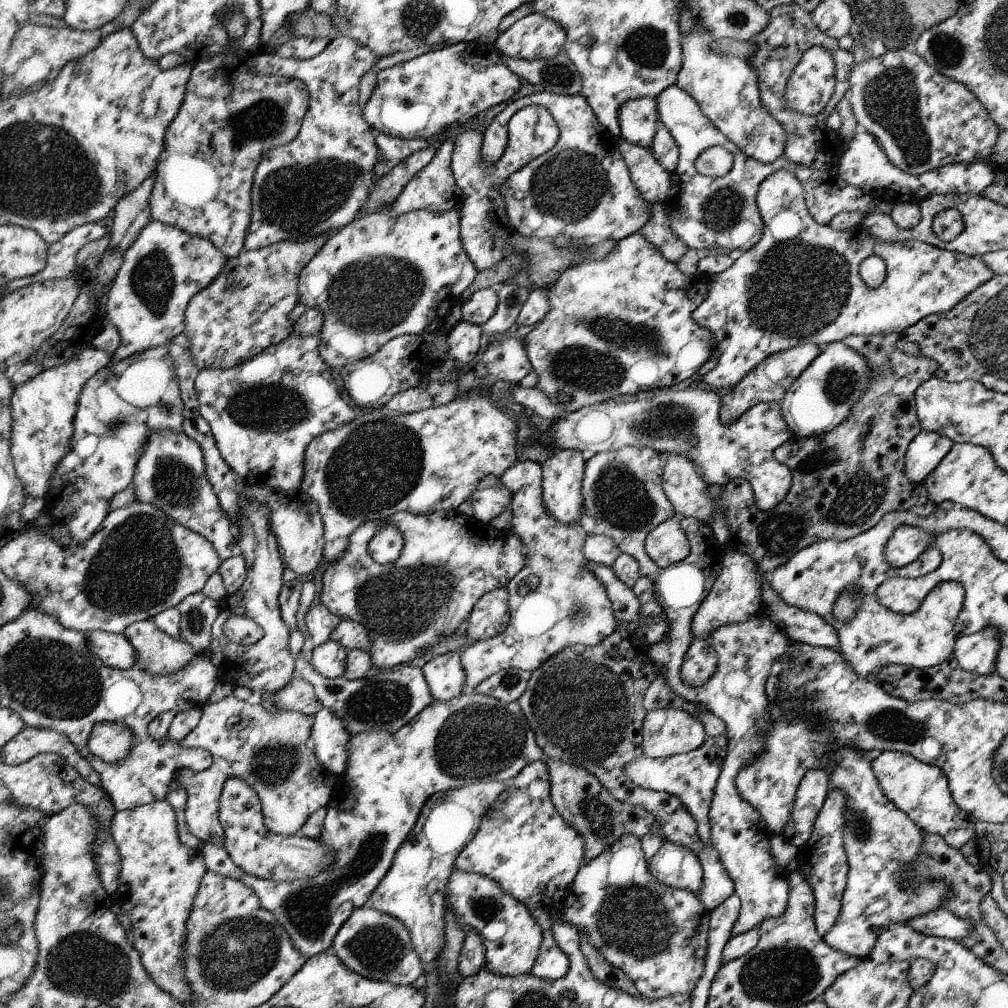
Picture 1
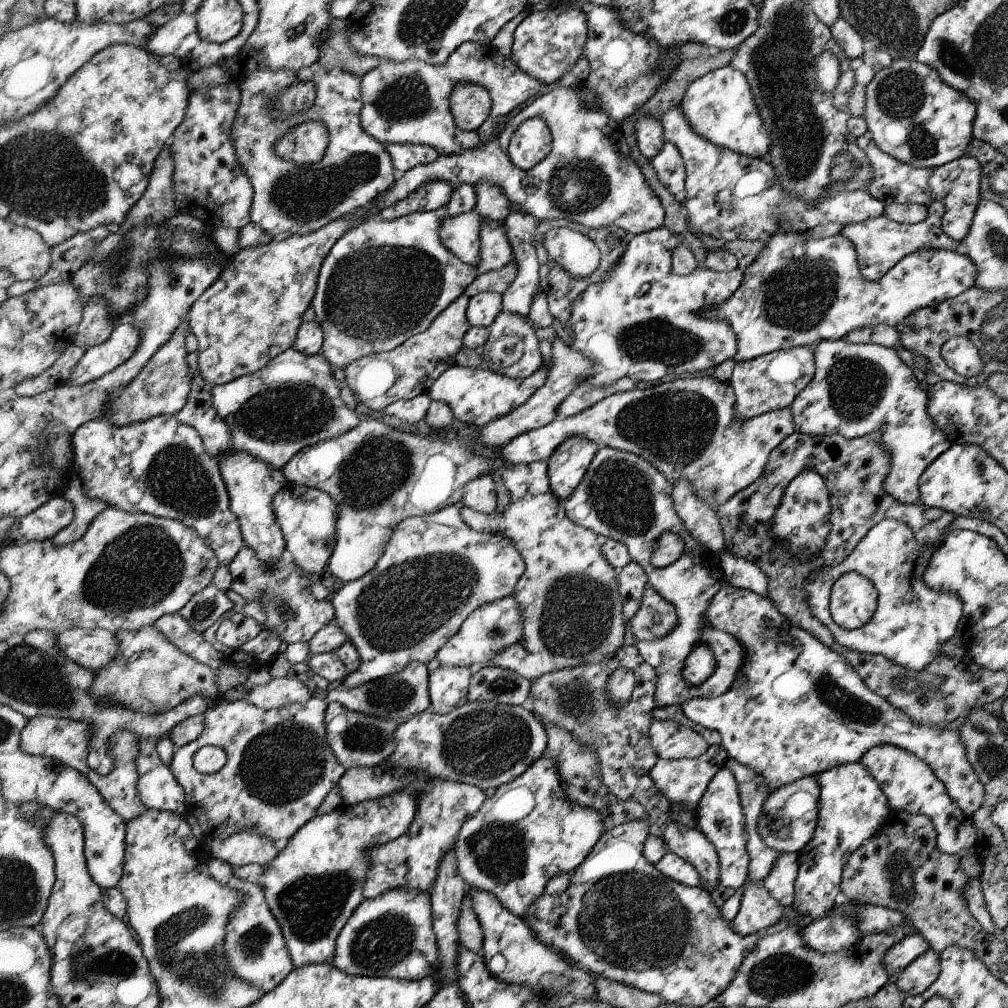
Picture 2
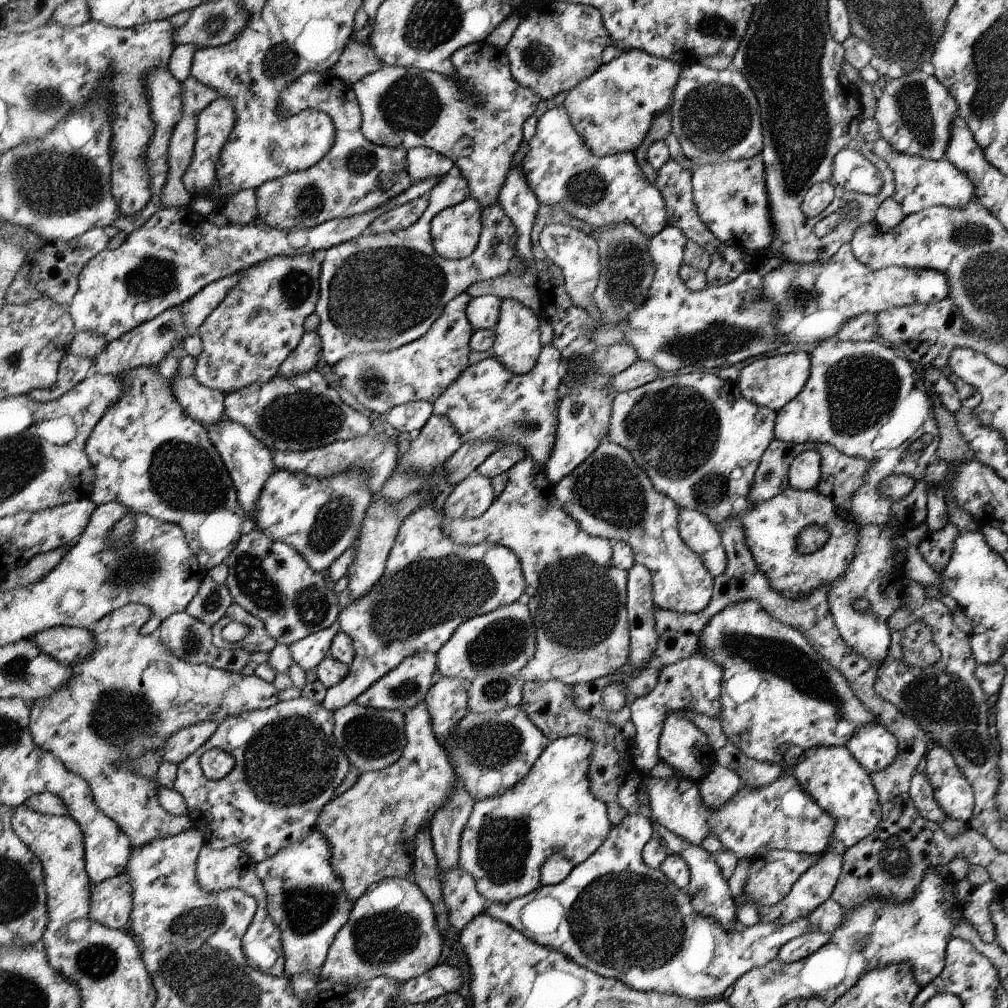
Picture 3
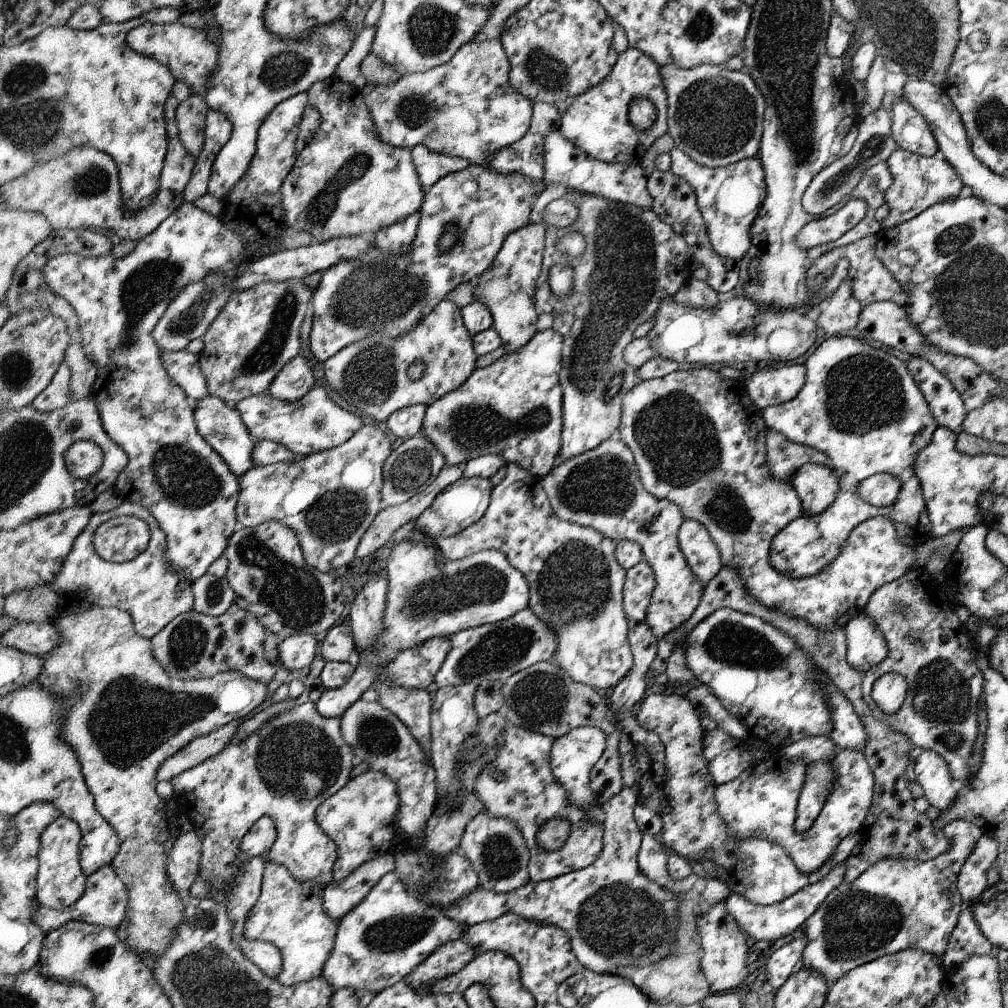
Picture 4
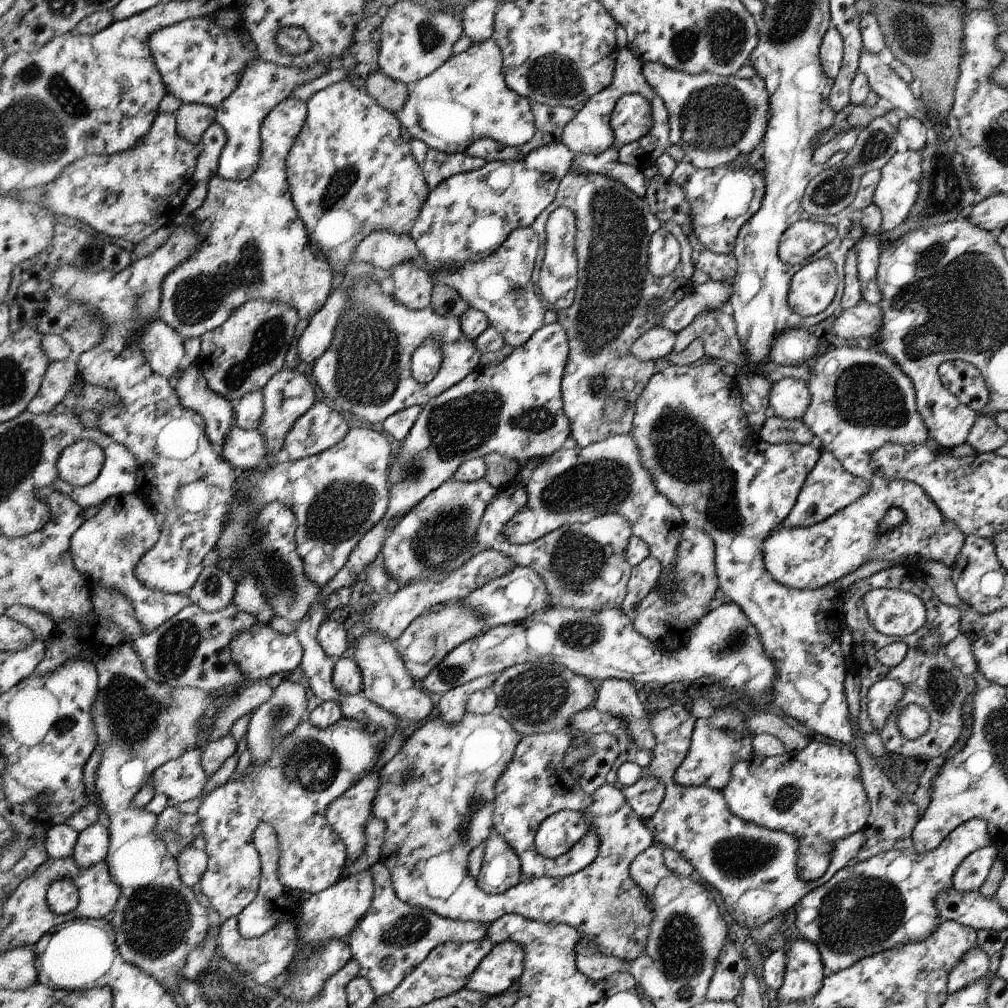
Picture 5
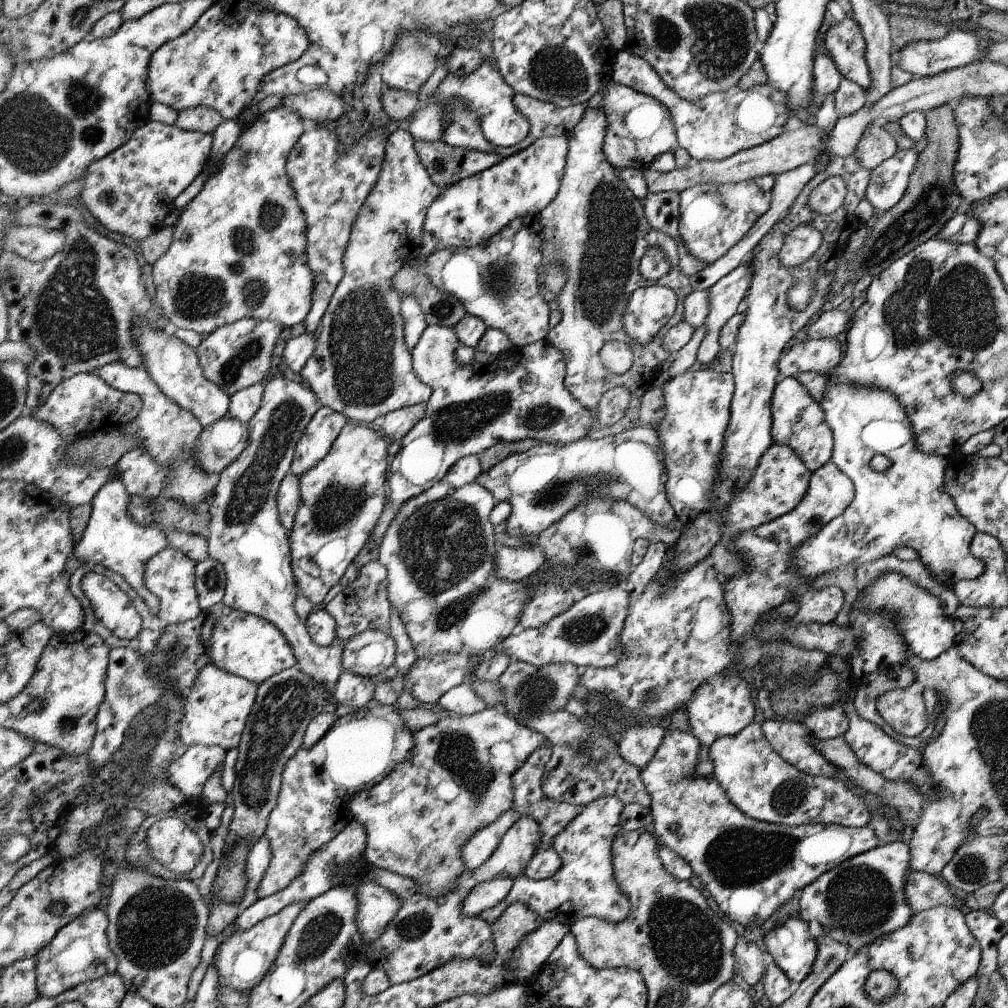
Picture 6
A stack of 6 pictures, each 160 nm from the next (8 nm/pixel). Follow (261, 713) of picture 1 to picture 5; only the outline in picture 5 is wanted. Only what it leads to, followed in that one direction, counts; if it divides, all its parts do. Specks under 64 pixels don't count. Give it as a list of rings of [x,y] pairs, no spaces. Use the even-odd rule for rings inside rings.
[[[342,718],[331,727],[319,729],[306,719],[291,732],[291,735],[282,740],[282,744],[275,748],[264,765],[260,767],[250,764],[241,780],[231,777],[225,785],[205,796],[198,815],[201,818],[200,827],[205,832],[210,862],[201,888],[222,922],[242,914],[244,907],[250,906],[258,894],[258,854],[257,848],[254,848],[255,844],[252,844],[252,836],[254,838],[256,827],[260,823],[268,823],[278,836],[278,876],[286,889],[319,893],[341,878],[347,862],[347,845],[327,819],[327,808],[342,796],[344,791],[354,787],[359,780],[370,774],[386,742],[388,736],[385,730],[376,723],[366,724]],[[196,747],[160,767],[151,778],[157,794],[169,796],[180,804],[200,798],[210,778],[203,765],[204,755],[205,748]]]

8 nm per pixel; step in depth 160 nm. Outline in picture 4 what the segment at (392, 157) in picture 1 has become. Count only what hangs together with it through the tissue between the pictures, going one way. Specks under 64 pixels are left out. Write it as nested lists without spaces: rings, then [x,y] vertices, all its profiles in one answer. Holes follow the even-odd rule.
[[[424,145],[414,147],[411,152],[414,155],[415,168],[418,170],[420,182],[424,186],[434,187],[445,176],[472,166],[469,160],[434,152]]]

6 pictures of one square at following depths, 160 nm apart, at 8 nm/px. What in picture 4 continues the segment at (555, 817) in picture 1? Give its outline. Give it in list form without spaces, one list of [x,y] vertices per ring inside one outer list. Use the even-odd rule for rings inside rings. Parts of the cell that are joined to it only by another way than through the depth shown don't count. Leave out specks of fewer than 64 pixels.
[[[578,727],[564,736],[557,737],[551,752],[551,769],[555,779],[569,792],[569,803],[585,808],[590,816],[603,823],[603,806],[596,800],[590,785],[591,772],[607,747],[606,733],[596,727]],[[484,810],[467,824],[460,846],[462,854],[478,873],[479,886],[483,889],[504,894],[516,891],[530,881],[528,868],[531,853],[514,821],[497,819]]]

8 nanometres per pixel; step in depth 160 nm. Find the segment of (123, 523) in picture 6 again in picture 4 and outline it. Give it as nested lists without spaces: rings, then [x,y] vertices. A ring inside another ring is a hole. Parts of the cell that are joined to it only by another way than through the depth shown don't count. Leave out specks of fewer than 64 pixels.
[[[125,501],[120,508],[107,513],[96,513],[90,526],[76,539],[71,556],[54,586],[61,603],[61,615],[85,611],[92,607],[118,607],[130,611],[136,618],[137,629],[143,637],[153,639],[181,614],[195,610],[195,583],[187,574],[178,573],[167,560],[169,536],[151,509],[142,503]],[[137,516],[150,523],[153,537],[148,550],[136,560],[115,563],[102,558],[97,551],[94,537],[98,529],[116,517]]]

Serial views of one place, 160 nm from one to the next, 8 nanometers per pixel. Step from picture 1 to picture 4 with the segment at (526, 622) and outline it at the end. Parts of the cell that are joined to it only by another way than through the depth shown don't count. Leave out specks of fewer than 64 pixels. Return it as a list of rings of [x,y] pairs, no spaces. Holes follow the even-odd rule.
[[[509,463],[504,480],[495,485],[491,492],[491,504],[483,518],[454,536],[438,537],[436,546],[451,561],[459,561],[490,549],[506,554],[510,564],[527,577],[531,593],[528,608],[533,609],[540,620],[551,625],[559,637],[558,651],[555,652],[553,662],[576,682],[587,684],[605,695],[635,666],[626,609],[623,607],[627,569],[615,555],[617,541],[605,537],[595,528],[563,521],[554,514],[542,479],[519,464]]]

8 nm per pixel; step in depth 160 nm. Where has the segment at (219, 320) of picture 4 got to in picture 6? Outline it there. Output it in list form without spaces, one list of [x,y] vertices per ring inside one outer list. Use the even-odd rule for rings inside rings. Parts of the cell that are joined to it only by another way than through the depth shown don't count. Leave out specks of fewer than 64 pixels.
[[[244,317],[235,323],[217,328],[212,334],[207,335],[197,348],[208,380],[233,395],[268,378],[272,364],[272,348],[280,332],[281,324],[259,321],[252,317]]]

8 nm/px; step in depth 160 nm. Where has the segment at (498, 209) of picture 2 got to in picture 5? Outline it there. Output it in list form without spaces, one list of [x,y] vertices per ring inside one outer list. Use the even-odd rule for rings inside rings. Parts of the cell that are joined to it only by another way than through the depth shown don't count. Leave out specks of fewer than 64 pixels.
[[[493,38],[472,44],[468,50],[452,56],[431,75],[410,86],[409,100],[396,116],[412,139],[424,141],[430,148],[447,153],[464,153],[475,140],[481,138],[495,140],[507,147],[517,147],[526,144],[535,135],[535,115],[531,102],[515,93],[507,84],[503,53]]]

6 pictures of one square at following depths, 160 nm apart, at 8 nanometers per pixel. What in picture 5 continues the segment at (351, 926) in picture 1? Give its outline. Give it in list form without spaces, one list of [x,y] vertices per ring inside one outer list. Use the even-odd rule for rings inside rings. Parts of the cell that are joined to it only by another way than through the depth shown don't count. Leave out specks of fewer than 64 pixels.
[[[381,860],[376,861],[369,867],[369,870],[374,876],[374,902],[364,918],[358,923],[355,931],[349,936],[348,944],[351,958],[359,966],[359,976],[370,981],[377,999],[394,991],[440,944],[478,942],[486,938],[488,931],[490,931],[488,923],[454,920],[403,901],[395,892],[390,869]]]

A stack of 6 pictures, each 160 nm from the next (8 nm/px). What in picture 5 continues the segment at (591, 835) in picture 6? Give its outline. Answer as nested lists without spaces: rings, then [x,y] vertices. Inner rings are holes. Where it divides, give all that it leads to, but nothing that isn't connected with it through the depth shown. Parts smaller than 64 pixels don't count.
[[[466,712],[465,717],[459,720],[459,723],[447,723],[442,717],[437,716],[435,719],[426,721],[424,725],[419,727],[405,740],[403,746],[399,752],[380,770],[378,774],[382,778],[382,788],[374,800],[374,806],[372,806],[372,816],[379,818],[385,822],[384,840],[380,851],[380,860],[387,865],[391,871],[391,879],[394,881],[395,892],[399,895],[399,898],[411,905],[416,905],[421,909],[428,909],[432,912],[439,913],[440,916],[448,917],[454,920],[472,921],[494,923],[503,915],[509,915],[516,913],[517,915],[526,917],[531,921],[542,921],[544,923],[554,923],[576,927],[579,932],[589,936],[589,941],[594,941],[597,946],[597,951],[602,951],[604,955],[617,956],[622,959],[636,959],[646,951],[648,944],[648,936],[650,936],[650,926],[654,922],[654,906],[650,902],[647,894],[634,882],[630,874],[630,864],[633,858],[640,855],[643,851],[646,851],[648,847],[655,844],[654,832],[644,824],[644,820],[636,814],[628,802],[626,794],[622,792],[615,785],[604,783],[596,792],[591,796],[592,804],[586,810],[560,810],[560,812],[554,812],[552,816],[548,816],[546,820],[543,820],[538,826],[538,830],[534,835],[534,847],[536,852],[545,858],[553,859],[560,855],[566,854],[570,849],[574,848],[584,836],[587,836],[590,832],[594,832],[599,837],[599,853],[596,855],[594,862],[590,863],[582,871],[576,874],[558,878],[558,877],[540,877],[535,879],[523,878],[515,887],[510,887],[506,892],[493,895],[492,893],[485,893],[477,884],[477,880],[472,876],[472,869],[470,868],[471,854],[475,848],[478,848],[481,844],[489,838],[494,831],[494,816],[495,816],[495,798],[497,792],[497,784],[499,778],[504,774],[506,766],[510,764],[513,755],[515,754],[516,747],[519,746],[520,741],[524,738],[523,734],[520,734],[514,727],[514,725],[506,720],[503,716],[500,716],[498,712],[492,712],[485,715],[473,715]]]

